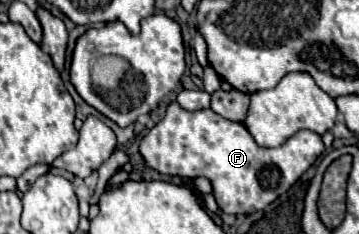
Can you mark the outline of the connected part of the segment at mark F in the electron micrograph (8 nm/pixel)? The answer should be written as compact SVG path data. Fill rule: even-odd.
M171 103L165 117L143 137L139 151L147 165L161 175L177 175L183 179L207 177L223 213L249 215L265 209L283 195L325 153L325 145L317 133L299 131L289 143L265 149L255 143L243 123L221 119L211 109L187 111Z

